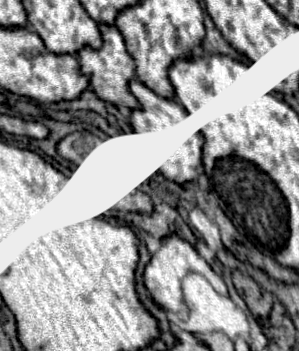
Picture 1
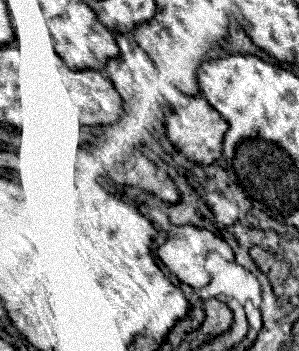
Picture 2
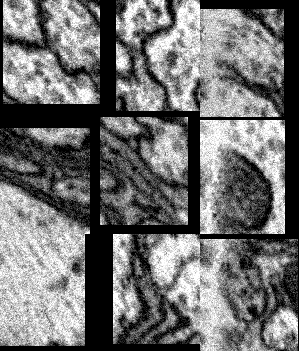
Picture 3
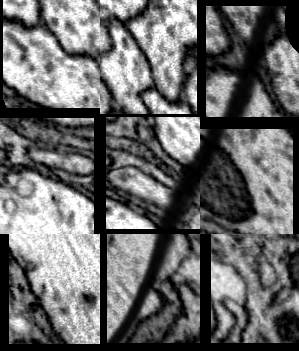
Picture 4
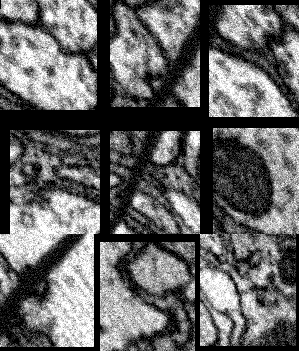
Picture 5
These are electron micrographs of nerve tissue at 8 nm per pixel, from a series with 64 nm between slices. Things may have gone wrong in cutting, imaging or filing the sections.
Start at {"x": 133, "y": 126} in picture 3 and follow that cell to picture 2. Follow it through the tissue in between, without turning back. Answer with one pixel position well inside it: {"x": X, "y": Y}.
{"x": 138, "y": 83}

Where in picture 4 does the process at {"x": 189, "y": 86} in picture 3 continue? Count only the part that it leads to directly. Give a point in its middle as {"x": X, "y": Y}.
{"x": 176, "y": 16}

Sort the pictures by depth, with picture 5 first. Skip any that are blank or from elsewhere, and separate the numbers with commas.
5, 4, 2, 1, 3

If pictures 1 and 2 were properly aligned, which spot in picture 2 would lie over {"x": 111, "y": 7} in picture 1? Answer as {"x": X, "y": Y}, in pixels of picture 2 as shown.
{"x": 132, "y": 27}

